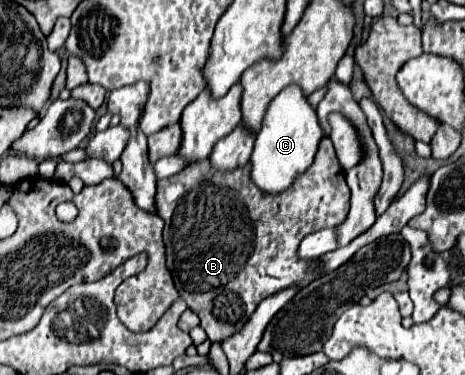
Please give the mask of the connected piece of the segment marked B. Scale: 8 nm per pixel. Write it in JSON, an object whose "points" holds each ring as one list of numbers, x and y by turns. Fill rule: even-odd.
{"points":[[322,140,310,170,306,170,296,180,296,186,284,194,260,194,260,190,256,190,248,178,248,166,232,170,230,174,220,174,208,166,208,160,204,160,170,178,158,180,154,206,156,214,166,222,166,266,172,272,178,292,188,308,198,314,200,326,206,330,208,338,212,342,222,342,244,326,260,300,264,300,268,294,274,294,280,290,280,286,288,286,288,282,296,282,298,286,312,282,312,278,308,278,308,262,300,262,296,258,296,248,306,234,344,222,350,210,350,188,344,180,344,170,336,158,332,140],[222,190,226,204,222,204,222,198,218,204,218,192,222,196]]}

